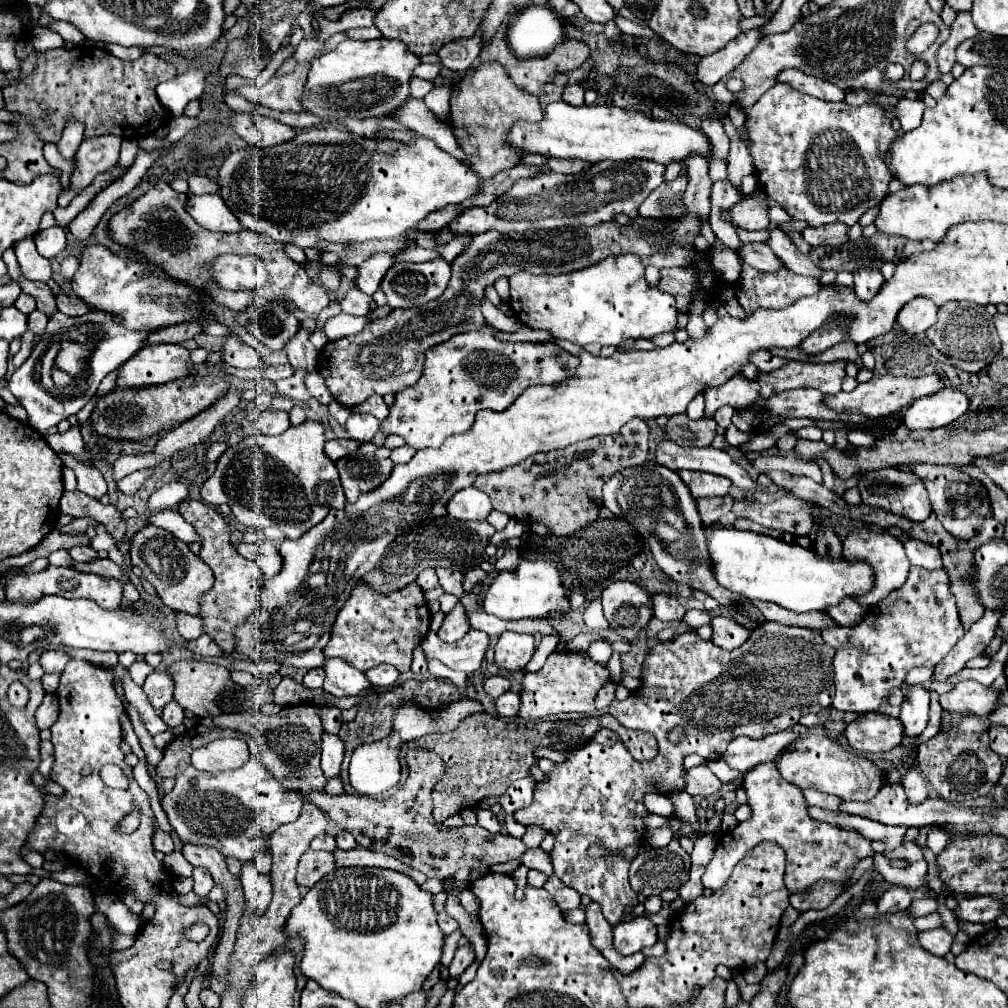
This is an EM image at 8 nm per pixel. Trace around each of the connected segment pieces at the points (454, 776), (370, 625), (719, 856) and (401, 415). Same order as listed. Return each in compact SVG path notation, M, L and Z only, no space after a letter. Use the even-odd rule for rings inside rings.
M484 712L468 716L454 732L448 732L446 736L434 736L434 752L446 764L446 774L434 788L434 820L444 822L448 816L454 816L464 808L474 808L488 796L500 796L514 780L528 776L528 768L536 764L536 760L532 760L532 746L548 746L568 752L586 744L588 738L592 738L592 734L600 728L615 731L638 761L649 761L658 754L658 744L652 734L627 729L610 714L534 724L522 720L504 720Z
M358 582L338 612L330 642L324 648L326 658L346 658L350 666L366 672L378 664L392 664L400 672L408 672L412 664L412 650L424 640L430 630L430 612L422 590L410 584L398 592L380 594L368 584Z
M762 762L762 764L754 766L754 770L748 770L742 786L748 794L752 818L746 822L740 822L736 828L728 830L728 832L724 832L724 836L720 836L718 846L714 850L714 858L710 860L710 864L706 866L706 872L702 876L704 888L710 888L710 890L722 888L724 882L728 880L728 876L732 874L732 868L740 862L740 858L744 858L744 854L762 840L776 842L786 852L784 884L788 888L788 892L792 892L792 894L806 890L806 886L812 886L814 882L818 882L822 878L834 880L834 882L844 882L846 868L856 866L860 858L872 854L870 840L866 840L864 836L810 818L802 790L798 786L786 782L778 774L778 768L774 762Z
M486 328L480 332L466 332L450 338L444 344L432 346L426 350L426 362L424 362L424 372L420 380L410 386L408 390L402 390L396 394L394 404L390 406L390 416L386 422L382 422L382 432L384 434L398 434L410 444L412 448L438 448L442 442L452 436L466 432L474 424L474 416L480 410L496 410L502 412L506 410L528 386L534 384L556 384L562 382L570 376L574 376L576 366L578 366L578 356L572 356L570 352L546 342L500 342L494 338L494 328Z

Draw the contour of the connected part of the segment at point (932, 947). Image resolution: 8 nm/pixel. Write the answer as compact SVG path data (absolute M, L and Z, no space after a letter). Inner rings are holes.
M938 928L938 930L926 930L926 932L920 932L918 934L918 942L924 950L928 950L930 954L934 956L946 956L950 952L950 946L952 946L952 934L948 934L944 928Z

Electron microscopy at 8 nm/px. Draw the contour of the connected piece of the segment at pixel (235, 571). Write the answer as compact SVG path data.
M184 500L180 504L178 512L204 538L204 542L202 542L202 560L208 566L212 566L212 572L216 576L212 590L208 594L204 594L202 600L200 600L204 630L206 630L208 636L212 636L216 640L216 644L224 652L234 652L236 650L236 634L234 634L234 630L240 624L248 622L250 616L258 608L258 596L260 596L260 590L262 590L262 584L264 584L262 572L260 572L258 564L242 558L234 550L234 546L228 540L230 538L230 528L214 508L202 504L198 500Z

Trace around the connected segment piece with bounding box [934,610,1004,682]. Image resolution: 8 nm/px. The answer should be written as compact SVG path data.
M986 610L984 616L978 622L974 622L974 626L970 626L970 630L964 634L964 638L934 668L934 678L942 682L948 676L962 670L970 658L980 656L986 650L986 646L990 644L990 638L994 638L994 630L998 630L1002 616L1004 616L1004 610Z

